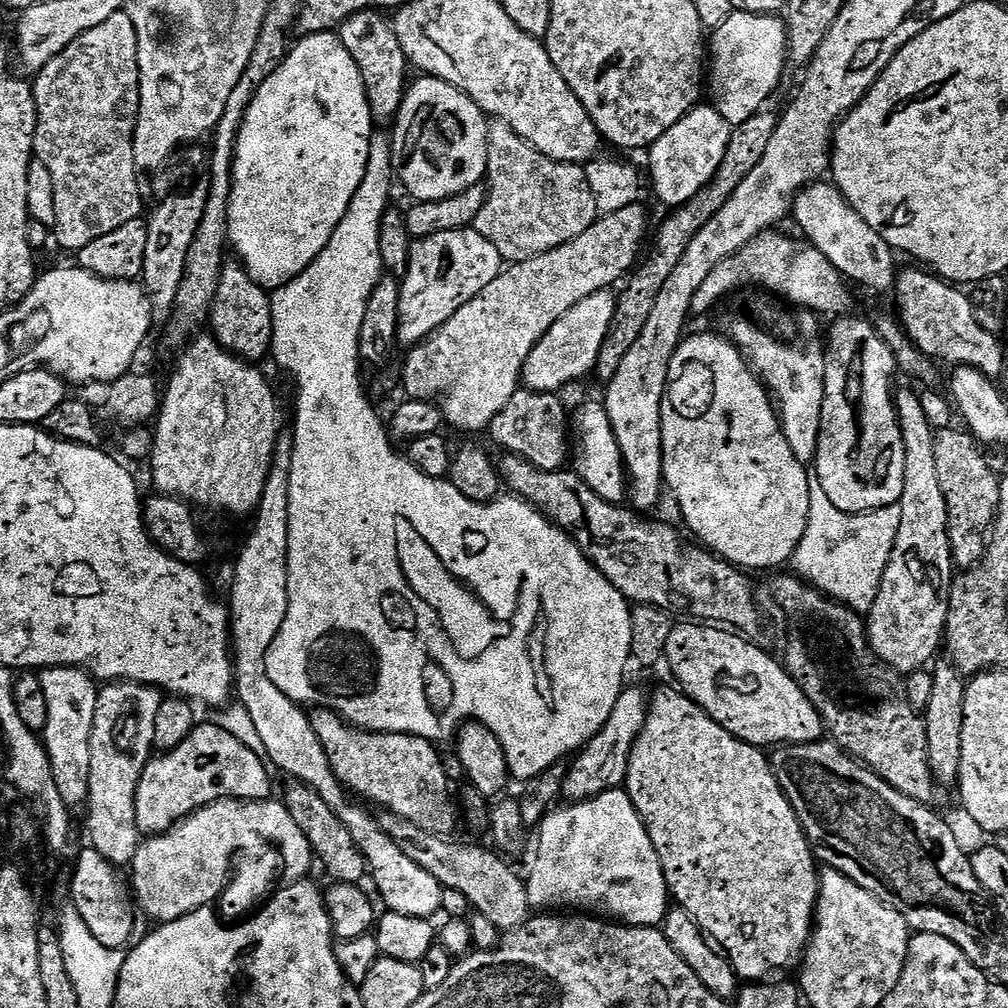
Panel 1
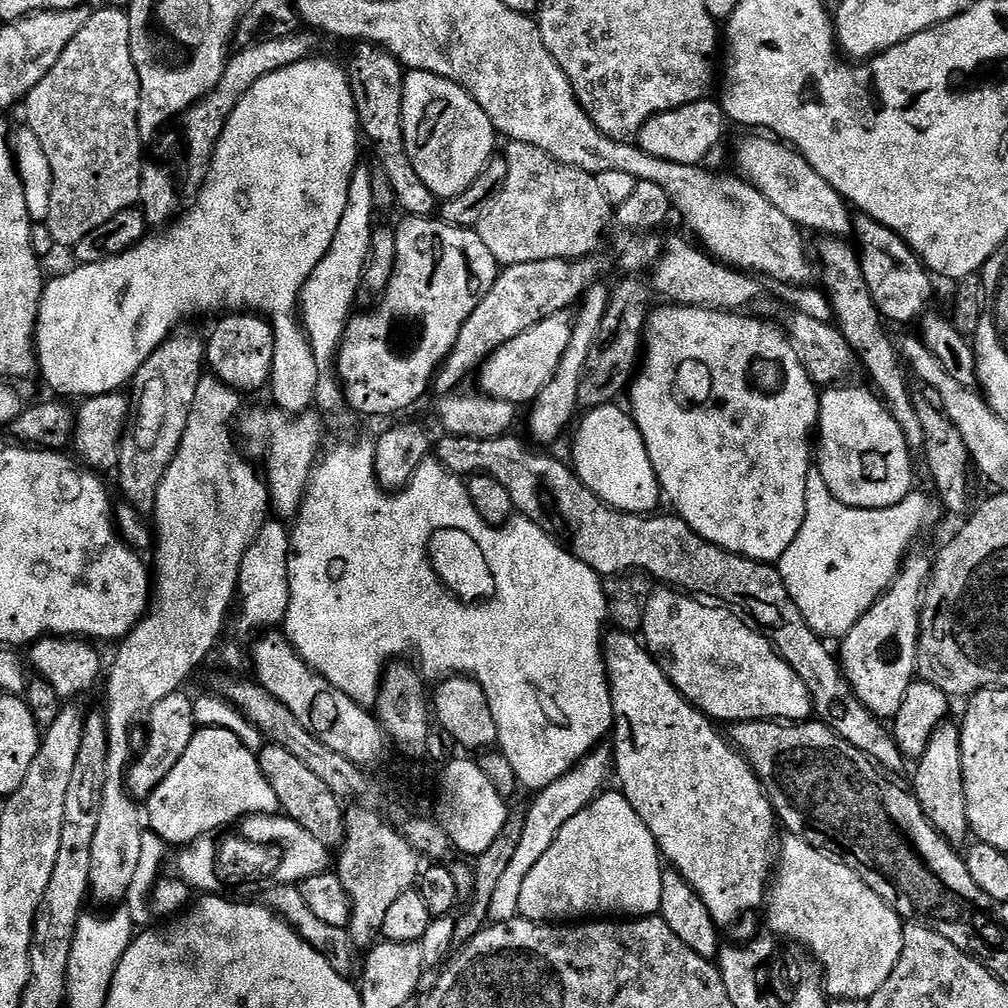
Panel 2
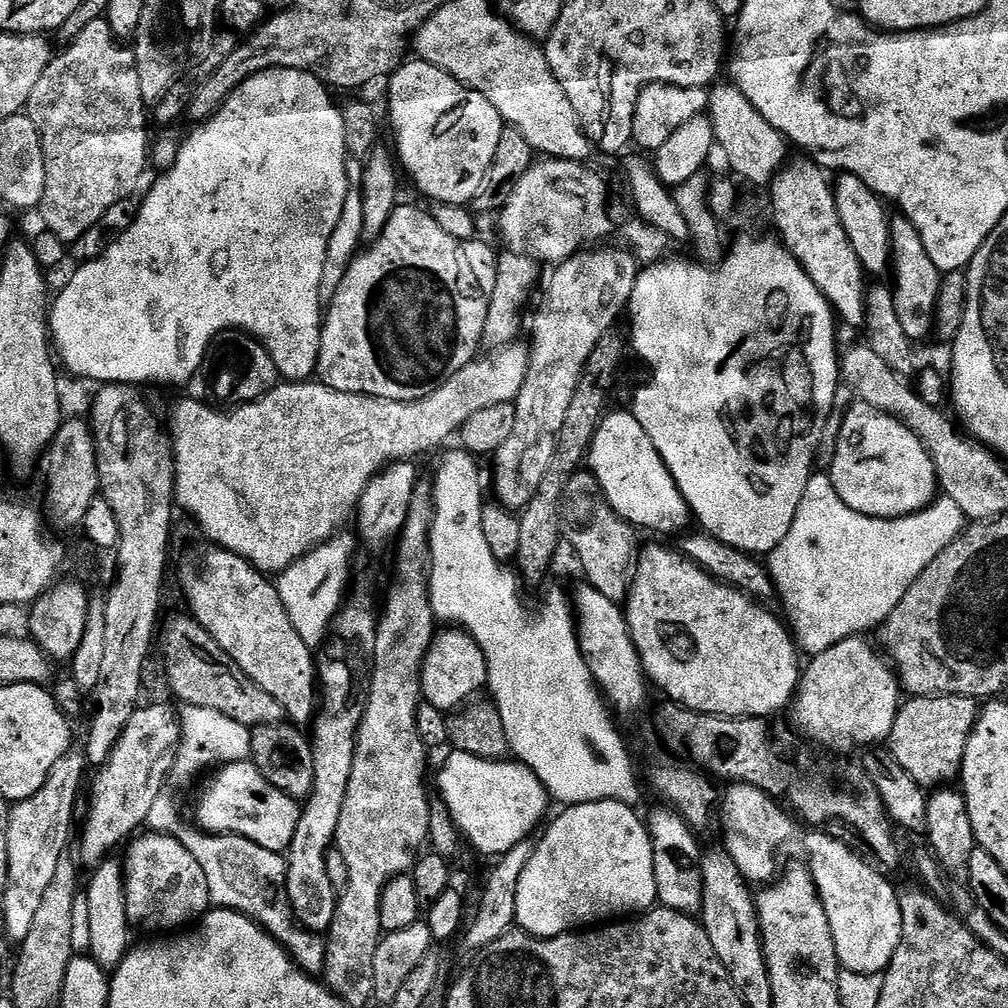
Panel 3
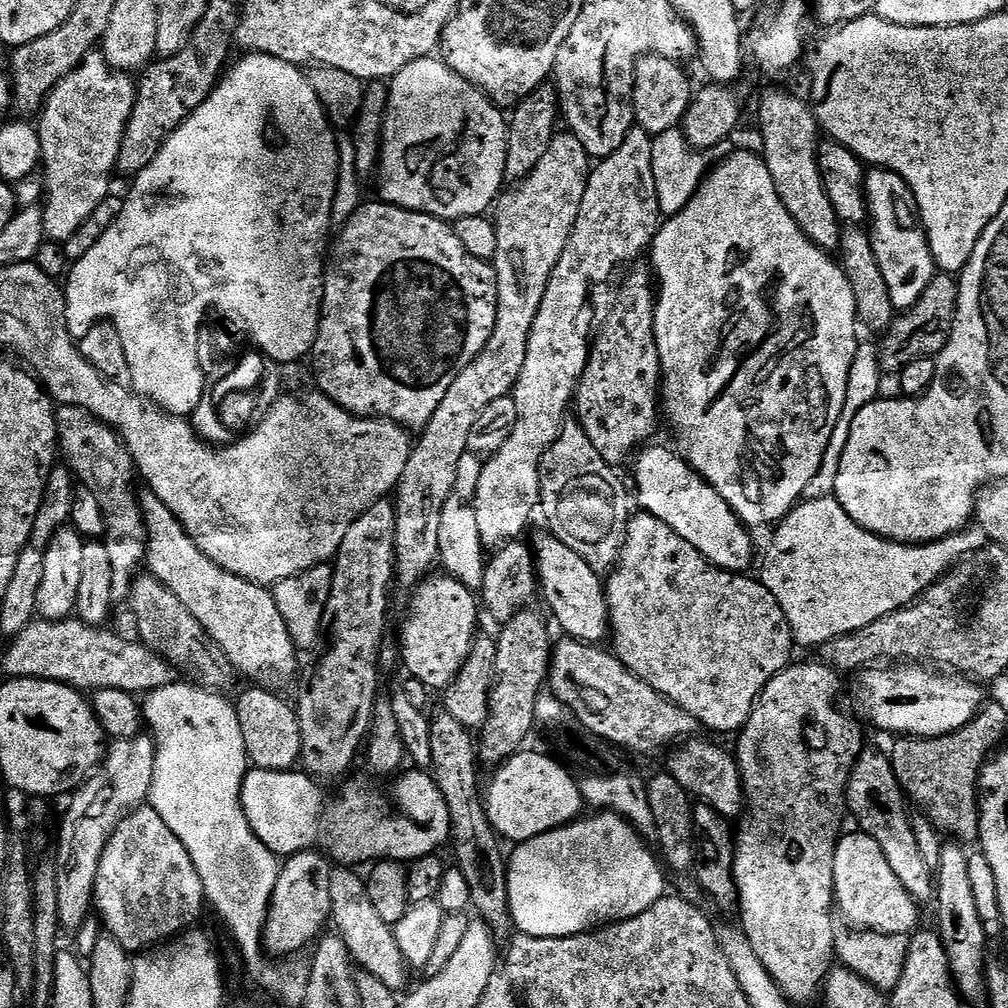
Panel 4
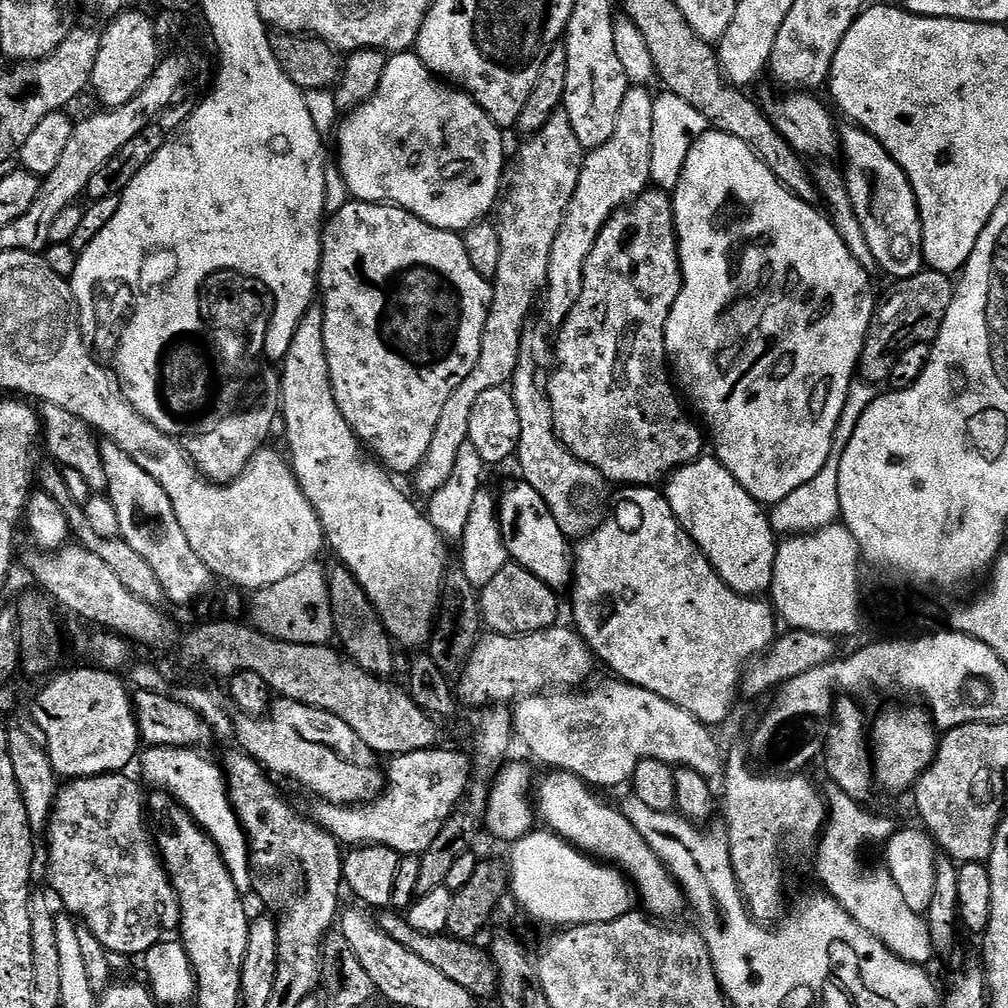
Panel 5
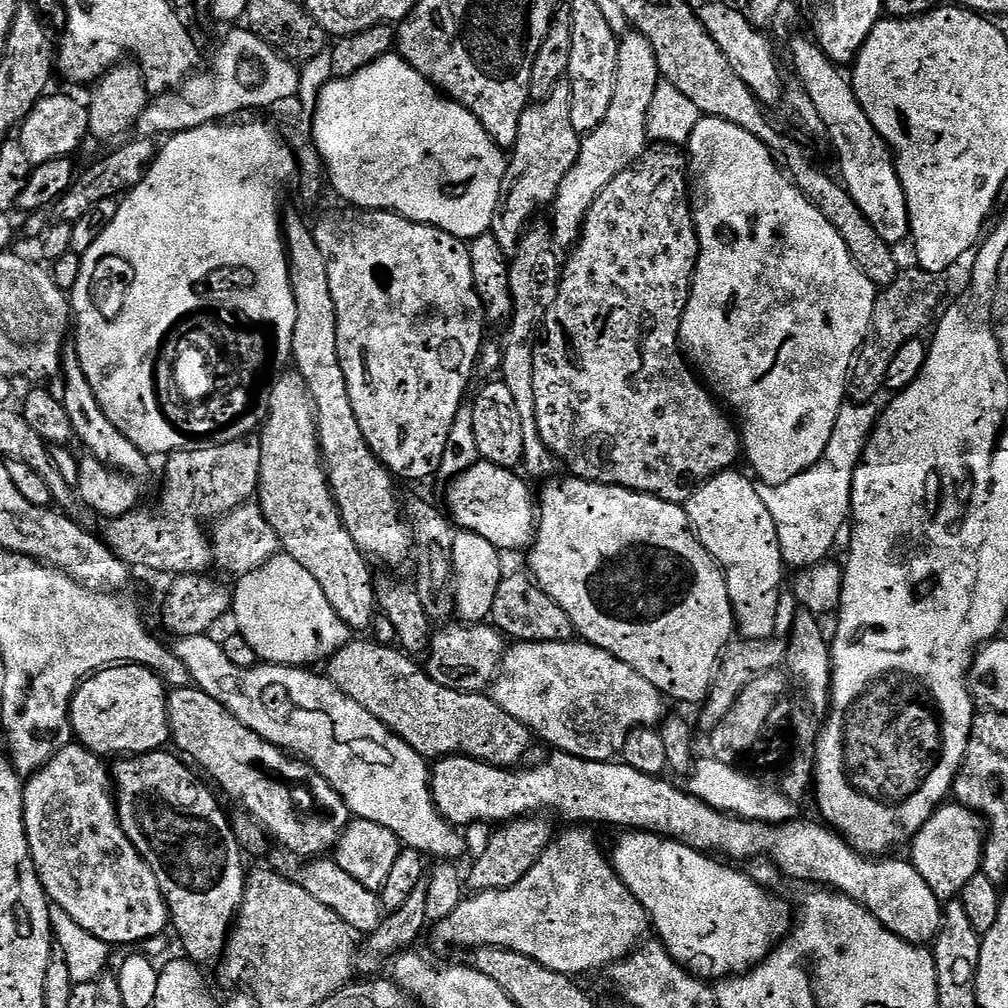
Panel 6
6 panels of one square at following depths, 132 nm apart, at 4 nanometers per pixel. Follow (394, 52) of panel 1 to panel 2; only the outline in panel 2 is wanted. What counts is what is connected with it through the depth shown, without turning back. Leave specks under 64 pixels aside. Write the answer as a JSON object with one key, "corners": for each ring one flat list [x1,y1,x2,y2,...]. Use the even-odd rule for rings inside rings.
{"corners":[[363,42,355,45,356,53,346,64,348,85,356,103,356,119,363,139,372,147,375,159,386,170,394,189,394,198,401,213,410,216,431,217,438,208,438,197,418,178,414,162,406,150,404,137,404,77,406,69,389,52,375,44]]}

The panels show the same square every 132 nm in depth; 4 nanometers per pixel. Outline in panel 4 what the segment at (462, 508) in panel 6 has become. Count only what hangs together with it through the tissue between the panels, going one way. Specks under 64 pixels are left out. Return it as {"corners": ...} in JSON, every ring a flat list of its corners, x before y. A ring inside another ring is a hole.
{"corners":[[541,530,530,540,530,547,536,557,538,592,542,600,544,596,548,603,547,611,555,627,557,624,564,631,561,633,565,637,587,644,599,645,607,641,610,636,608,597,601,573,590,570,590,566,586,566,586,562,582,562,582,558,578,558,578,554,574,554,574,550,566,546,566,542,547,530]]}

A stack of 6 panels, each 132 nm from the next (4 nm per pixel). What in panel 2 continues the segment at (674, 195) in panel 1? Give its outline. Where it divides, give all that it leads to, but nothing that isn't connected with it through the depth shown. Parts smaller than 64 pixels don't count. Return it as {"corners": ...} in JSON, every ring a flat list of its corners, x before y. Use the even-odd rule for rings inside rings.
{"corners":[[705,98,669,112,659,112,646,122,646,126,642,126,638,146,646,154,654,154,654,158,659,160,703,165,704,159,715,150,716,143,724,136,726,112,717,101,716,104,712,98]]}

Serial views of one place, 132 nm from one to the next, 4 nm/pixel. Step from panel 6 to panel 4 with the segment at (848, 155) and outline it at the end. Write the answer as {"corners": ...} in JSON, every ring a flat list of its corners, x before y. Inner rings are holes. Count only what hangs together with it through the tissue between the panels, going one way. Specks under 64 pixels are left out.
{"corners":[[869,167,864,177,864,197,868,200,868,220,872,245,874,246,874,258,878,258,878,266,882,266,882,275,886,278,886,286,890,289,890,302,898,310,914,306,918,298,930,286,930,282,938,275,936,260,932,257,932,251,928,245,928,236,924,232,924,226,920,223,920,211,916,209,916,199,910,190,910,186,901,176,894,174,885,168]]}

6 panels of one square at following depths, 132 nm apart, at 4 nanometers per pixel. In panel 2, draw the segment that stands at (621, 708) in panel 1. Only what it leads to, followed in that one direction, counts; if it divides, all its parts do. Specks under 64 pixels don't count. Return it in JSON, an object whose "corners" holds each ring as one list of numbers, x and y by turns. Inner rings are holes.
{"corners":[[597,746,592,749,591,752,588,753,587,756,584,756,583,759,579,761,579,763,575,764,572,769,569,770,566,774,562,774,562,778,558,778,554,782,550,782,550,786,546,786,545,788,539,789,535,793,536,796,532,800,532,805,527,805,526,811,526,827,522,830,522,838,520,843,516,849,516,853,514,854,514,859,510,861,508,869,504,872,503,877,498,882,498,887,496,887,494,898,490,901,490,914,488,915,489,921,493,924,504,924,507,920,515,920,517,917,520,916,520,907,518,906,518,898,522,894,522,882,526,882,526,878,530,878,530,870,534,870,534,866,538,861,542,859,542,854,546,854,546,850,550,850,550,846,554,846,554,838,558,838,558,830,562,830,562,826,566,826,566,822,570,822,570,818,574,818,574,814,578,814,587,804,591,804,593,800,596,799,597,796,601,795,605,791,606,785,604,783,607,782,608,776,610,780,610,773,613,771,614,768,614,753,611,747,608,746]]}

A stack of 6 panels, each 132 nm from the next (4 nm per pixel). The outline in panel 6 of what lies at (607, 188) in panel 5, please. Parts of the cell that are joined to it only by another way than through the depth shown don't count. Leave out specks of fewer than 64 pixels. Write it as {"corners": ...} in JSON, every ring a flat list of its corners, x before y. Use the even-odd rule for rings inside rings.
{"corners":[[629,30,619,37,619,41,618,74,614,82,614,99,610,101,610,110,606,110,606,118,602,118,600,125,581,139,578,158,574,166,570,166,570,174,562,178,562,186,558,186,558,194,550,205,553,239,560,250,576,247,586,214,590,206,594,206,594,198,598,198,598,194,602,194,602,190,606,190,606,186,610,186,610,182,614,182,614,178,622,174,622,170,636,163,650,144,650,102,654,102,654,90,658,90,662,82,658,58,654,58,654,46,650,46,650,42,641,32]]}

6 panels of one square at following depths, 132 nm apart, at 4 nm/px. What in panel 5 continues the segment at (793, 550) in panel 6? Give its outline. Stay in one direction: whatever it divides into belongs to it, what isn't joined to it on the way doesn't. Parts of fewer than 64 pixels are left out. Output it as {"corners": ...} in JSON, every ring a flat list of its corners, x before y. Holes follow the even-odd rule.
{"corners":[[863,378,853,379,846,398,846,406,842,406,842,418,838,418,838,426,834,430,834,442,826,466,822,466,822,470,818,470,818,474,814,474,814,478,810,478,810,482,806,482,806,486,798,486,798,490,794,490,794,494,782,498,782,502,778,502,771,509,770,519,772,527,776,529,777,533,803,534,822,528,825,524,837,523,840,516,840,495,838,494,840,459,845,446,850,442,850,437,853,436,854,430,858,426,858,418,862,418,862,414,866,414,870,402,874,402,877,395,877,385,870,384]]}

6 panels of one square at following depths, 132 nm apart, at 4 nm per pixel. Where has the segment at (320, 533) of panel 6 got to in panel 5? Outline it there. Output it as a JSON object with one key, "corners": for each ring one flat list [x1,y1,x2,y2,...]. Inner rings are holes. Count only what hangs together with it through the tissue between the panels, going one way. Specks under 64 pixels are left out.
{"corners":[[336,566,336,569,331,569,328,572,328,593,332,599,332,615,334,617,334,628,338,633,338,640,340,636,341,645,339,644,339,647,343,649,349,660,359,664,367,672,372,672,375,676,391,677,393,675,391,672,396,668,396,651,398,651,398,648,392,635,386,630,386,626,380,621,380,615,376,613,376,608,370,602,366,590,362,590,362,586,347,568]]}

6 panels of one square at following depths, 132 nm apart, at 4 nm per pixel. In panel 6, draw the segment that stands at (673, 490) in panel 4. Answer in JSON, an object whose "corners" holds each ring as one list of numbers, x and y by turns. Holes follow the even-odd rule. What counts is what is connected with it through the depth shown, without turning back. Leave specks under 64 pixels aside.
{"corners":[[740,470,711,476,689,498,686,511,692,531,724,571,739,635,759,642,775,633,772,631,780,608,782,561,774,518,770,518,770,510,766,510,766,502,762,502,756,484,745,476]]}

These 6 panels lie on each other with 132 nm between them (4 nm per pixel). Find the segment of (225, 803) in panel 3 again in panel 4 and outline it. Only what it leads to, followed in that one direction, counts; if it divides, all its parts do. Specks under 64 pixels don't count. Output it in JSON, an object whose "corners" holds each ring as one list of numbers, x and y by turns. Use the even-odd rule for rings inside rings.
{"corners":[[253,767,244,775,240,801,250,830,277,858,323,850,340,866,371,865,385,860,411,862,433,855,436,844,452,835,450,810,435,780,427,771,411,771,399,777,393,812,384,809,368,780,345,779,337,796,327,796,319,788,321,785,303,770,279,772]]}

